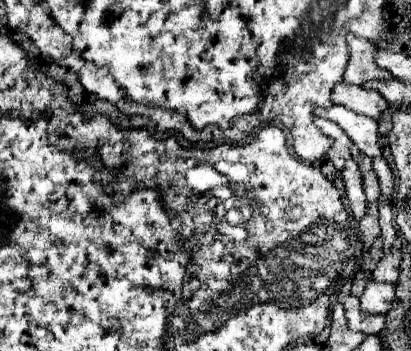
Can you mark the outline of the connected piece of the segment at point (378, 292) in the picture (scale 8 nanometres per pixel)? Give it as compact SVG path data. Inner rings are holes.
M370 280L364 294L360 296L360 306L364 314L386 314L392 308L394 300L394 286L380 284Z

